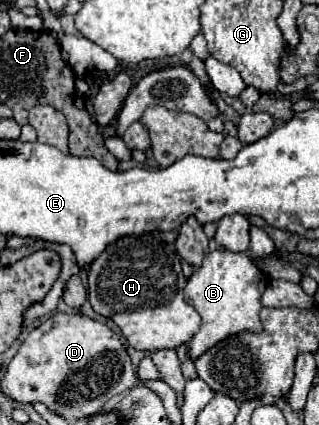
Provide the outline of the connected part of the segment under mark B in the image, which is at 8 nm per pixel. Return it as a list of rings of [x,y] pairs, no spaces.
[[[215,250],[209,252],[201,264],[187,280],[185,286],[185,302],[189,302],[199,316],[203,318],[201,330],[189,342],[189,356],[197,360],[203,352],[207,352],[217,342],[225,340],[227,336],[239,332],[261,332],[263,326],[259,322],[261,312],[261,294],[265,290],[265,276],[255,266],[247,252],[229,252],[229,250]]]

